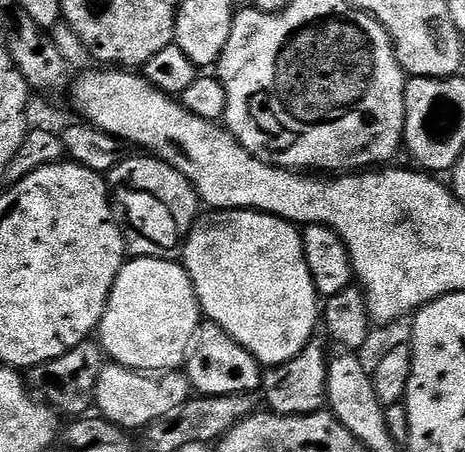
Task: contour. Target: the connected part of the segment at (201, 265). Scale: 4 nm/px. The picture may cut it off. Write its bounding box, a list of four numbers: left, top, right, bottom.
[181,209,321,368]

